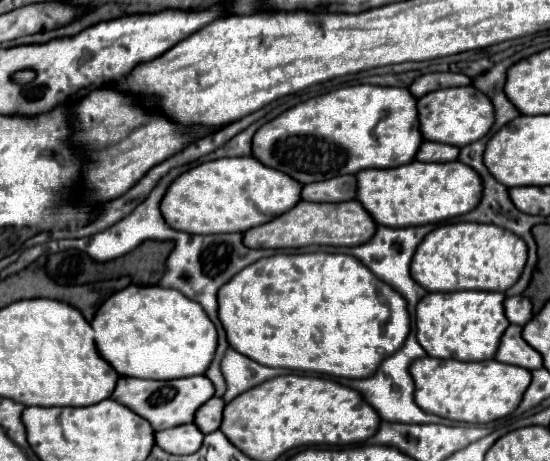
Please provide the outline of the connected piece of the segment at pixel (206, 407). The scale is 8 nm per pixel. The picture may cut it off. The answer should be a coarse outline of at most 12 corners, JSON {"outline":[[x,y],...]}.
{"outline":[[212,396],[196,410],[202,434],[220,428],[224,400]]}

